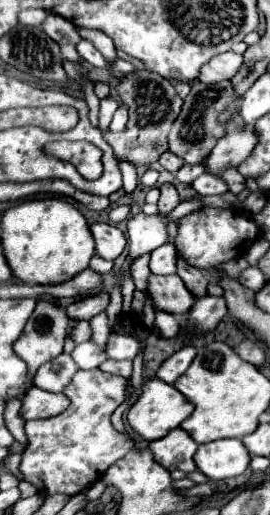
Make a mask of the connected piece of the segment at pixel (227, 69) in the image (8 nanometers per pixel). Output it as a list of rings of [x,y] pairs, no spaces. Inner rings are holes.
[[[227,51],[227,53],[217,55],[211,61],[207,61],[201,67],[199,79],[203,83],[219,83],[219,81],[231,79],[237,73],[237,69],[241,67],[241,63],[243,63],[243,55],[237,55],[233,51]]]

